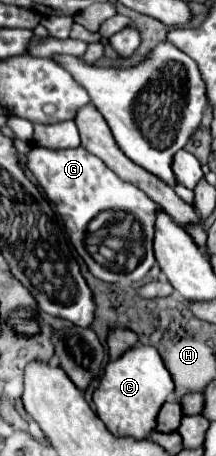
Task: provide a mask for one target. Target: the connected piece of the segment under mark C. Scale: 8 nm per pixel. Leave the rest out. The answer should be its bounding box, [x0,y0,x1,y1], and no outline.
[93,345,173,439]

